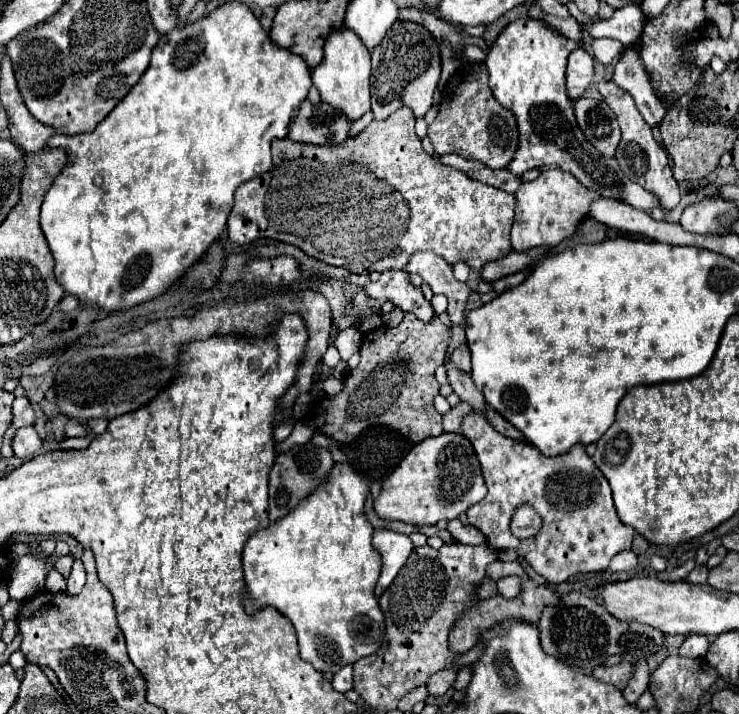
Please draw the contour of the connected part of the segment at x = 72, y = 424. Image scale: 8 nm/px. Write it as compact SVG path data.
M69 421L65 425L65 435L67 437L85 437L85 433L87 433L87 427L79 421Z

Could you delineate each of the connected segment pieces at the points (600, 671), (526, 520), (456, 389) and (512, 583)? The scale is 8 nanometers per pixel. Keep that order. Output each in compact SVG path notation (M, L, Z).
M621 661L621 663L613 665L613 667L603 667L603 665L599 665L599 667L593 669L593 677L597 677L597 679L603 681L603 683L611 683L611 685L615 685L619 691L623 691L625 685L627 685L627 681L633 677L633 663Z
M519 507L513 515L511 531L517 537L531 537L537 533L537 529L541 529L541 517L537 517L537 513L529 507Z
M447 361L447 375L449 375L449 385L453 387L453 393L457 393L461 401L469 403L475 413L483 415L487 403L485 403L483 393L473 385L471 375L457 373L457 369L453 369L453 365L449 365L449 361Z
M503 577L497 581L499 595L505 599L515 599L521 593L521 579L519 577Z

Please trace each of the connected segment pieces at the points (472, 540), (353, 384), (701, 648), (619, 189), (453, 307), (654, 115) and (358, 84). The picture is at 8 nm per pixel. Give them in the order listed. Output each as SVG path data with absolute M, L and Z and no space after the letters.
M451 519L447 525L447 531L453 535L457 543L465 543L465 545L485 543L485 537L479 533L479 529L475 529L473 525L461 525L459 519Z
M407 313L403 321L397 327L379 327L377 331L369 331L363 337L361 343L361 361L353 373L345 379L345 389L335 399L323 399L315 407L315 427L317 433L331 435L335 441L349 443L353 441L363 429L373 425L387 425L397 431L401 431L411 443L419 443L425 437L441 435L441 415L433 407L433 399L439 395L439 383L435 379L435 369L445 363L447 347L451 341L451 329L439 321L439 317L433 317L433 321L425 323L413 313Z
M693 635L693 637L687 637L685 643L679 647L679 655L689 657L689 659L701 659L707 655L707 649L709 649L707 637Z
M531 17L509 23L493 43L485 61L489 87L495 99L515 115L519 131L519 147L509 169L515 175L523 175L533 167L557 165L563 171L573 173L585 187L599 191L603 197L621 199L631 207L649 213L657 205L657 199L641 189L641 185L629 181L613 157L601 157L601 153L597 153L583 137L575 121L573 101L567 97L565 89L565 65L569 53L577 47L577 43L553 33L543 21L533 21Z
M417 253L415 257L411 257L405 271L421 275L423 283L427 283L433 291L439 291L449 299L447 313L451 319L451 327L457 327L463 321L465 303L471 291L465 287L465 283L459 283L453 277L453 269L447 261L443 261L435 253Z
M635 45L625 47L625 51L621 53L619 61L613 67L613 81L621 89L631 93L639 113L651 127L661 123L661 119L665 117L665 107L657 97L651 77L643 67L641 51Z
M337 27L329 31L323 49L323 61L311 71L313 85L319 89L321 101L345 111L349 119L359 119L371 109L369 103L369 75L371 75L371 55L369 49L359 41L357 33L349 27Z

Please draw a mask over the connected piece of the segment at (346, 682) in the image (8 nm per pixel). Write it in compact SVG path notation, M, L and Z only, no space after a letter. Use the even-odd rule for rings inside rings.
M345 665L343 669L339 669L333 677L333 687L339 691L339 693L345 693L353 687L353 665Z

